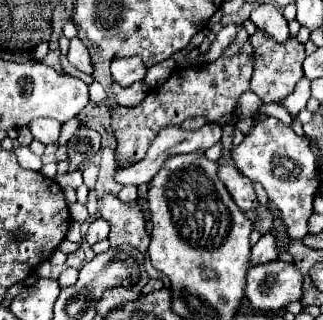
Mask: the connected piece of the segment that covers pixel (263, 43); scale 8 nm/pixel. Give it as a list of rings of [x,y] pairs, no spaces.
[[[257,30],[251,38],[253,46],[253,58],[255,58],[255,70],[251,78],[251,90],[263,100],[263,102],[279,102],[287,98],[293,90],[295,84],[303,78],[303,60],[305,60],[305,48],[299,44],[295,38],[289,38],[285,44],[277,44],[273,38]]]

